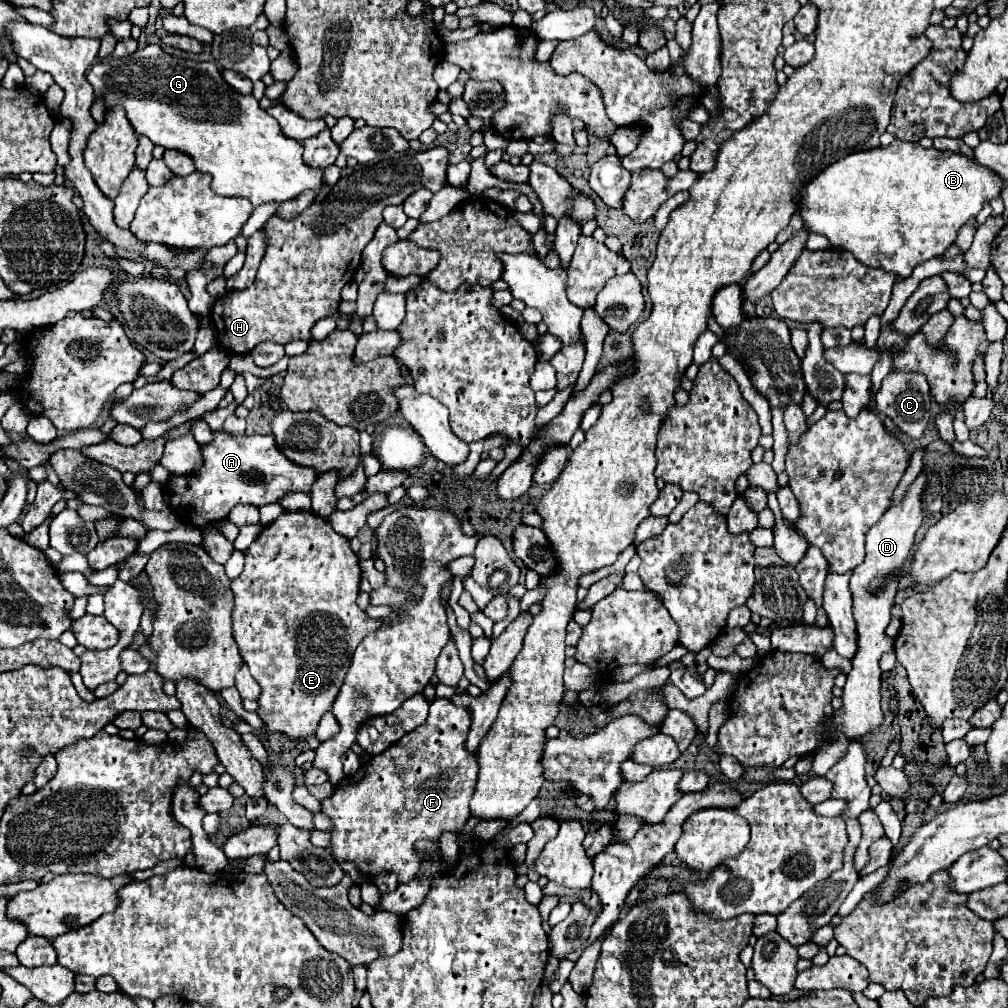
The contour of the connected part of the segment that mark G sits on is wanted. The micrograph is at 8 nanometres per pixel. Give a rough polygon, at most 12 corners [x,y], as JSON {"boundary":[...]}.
{"boundary":[[146,45],[88,75],[134,131],[284,203],[324,183],[216,63]]}

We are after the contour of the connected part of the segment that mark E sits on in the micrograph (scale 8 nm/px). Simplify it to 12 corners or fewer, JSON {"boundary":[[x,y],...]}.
{"boundary":[[286,511],[230,581],[258,715],[294,739],[358,643],[358,557]]}

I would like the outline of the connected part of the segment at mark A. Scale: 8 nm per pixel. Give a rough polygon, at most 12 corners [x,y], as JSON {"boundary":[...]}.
{"boundary":[[214,433],[204,467],[172,477],[170,507],[196,527],[238,503],[312,493],[316,469],[272,435]]}

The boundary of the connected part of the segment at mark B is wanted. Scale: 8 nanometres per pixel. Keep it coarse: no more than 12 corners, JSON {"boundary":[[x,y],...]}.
{"boundary":[[894,139],[804,187],[804,227],[898,277],[1000,197],[976,159]]}

